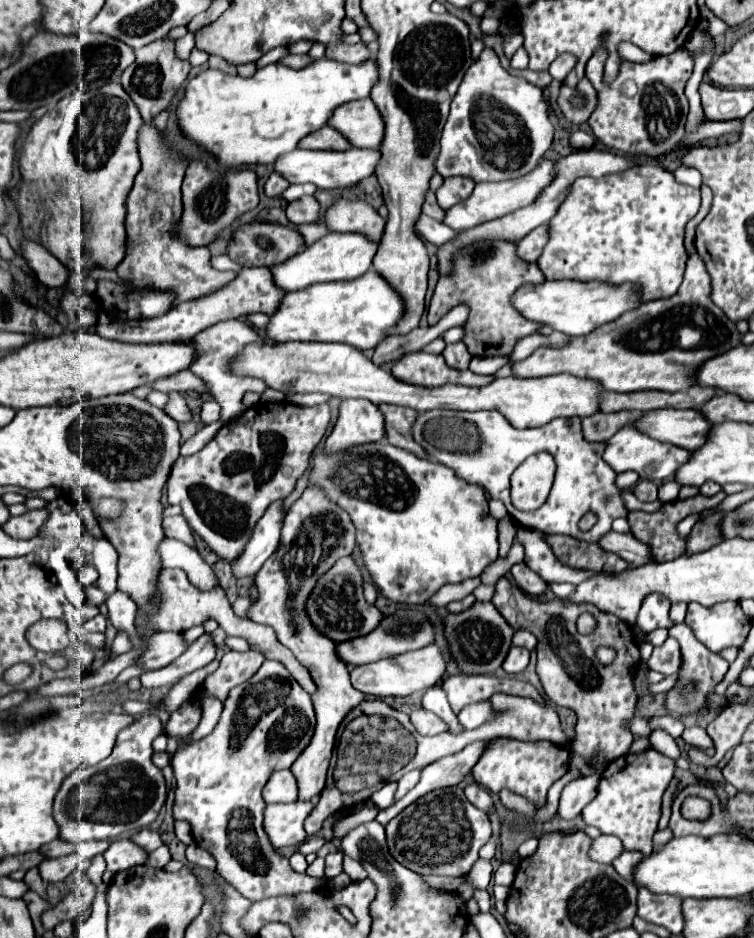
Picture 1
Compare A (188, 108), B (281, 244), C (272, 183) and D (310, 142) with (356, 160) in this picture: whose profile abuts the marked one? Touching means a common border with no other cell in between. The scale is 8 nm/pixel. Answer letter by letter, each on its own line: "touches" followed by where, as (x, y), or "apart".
A: touches (283, 154)
B: apart
C: touches (283, 176)
D: touches (324, 150)

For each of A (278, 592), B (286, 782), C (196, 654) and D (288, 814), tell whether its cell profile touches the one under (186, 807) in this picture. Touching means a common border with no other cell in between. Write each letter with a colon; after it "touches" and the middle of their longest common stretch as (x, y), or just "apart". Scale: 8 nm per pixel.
A: touches (313, 732)
B: touches (267, 781)
C: apart
D: touches (264, 831)

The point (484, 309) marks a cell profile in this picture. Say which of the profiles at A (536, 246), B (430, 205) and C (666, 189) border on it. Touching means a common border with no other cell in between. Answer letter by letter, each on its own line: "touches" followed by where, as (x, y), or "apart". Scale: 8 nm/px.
A: touches (522, 257)
B: apart
C: touches (541, 271)

